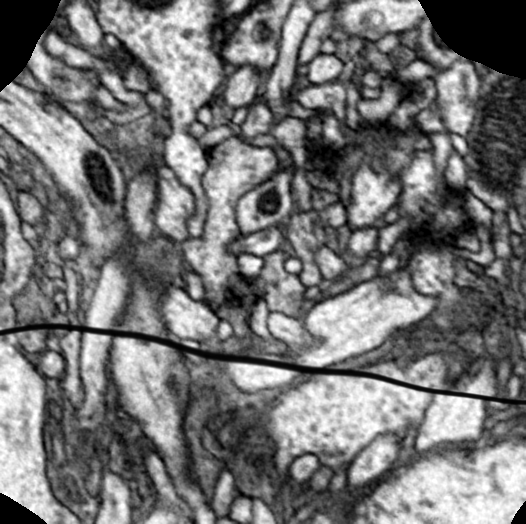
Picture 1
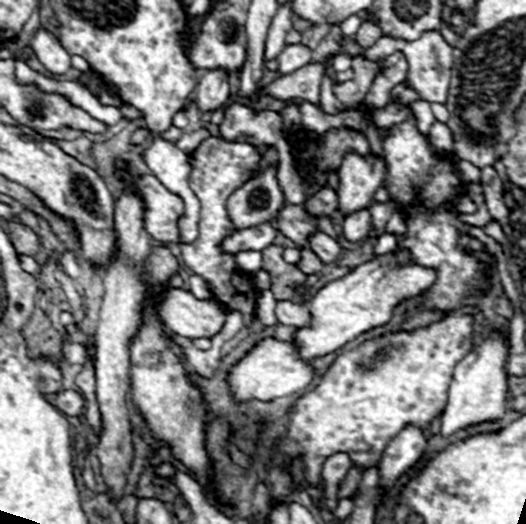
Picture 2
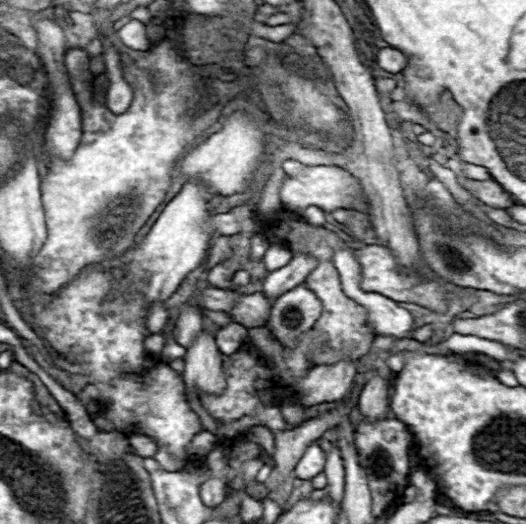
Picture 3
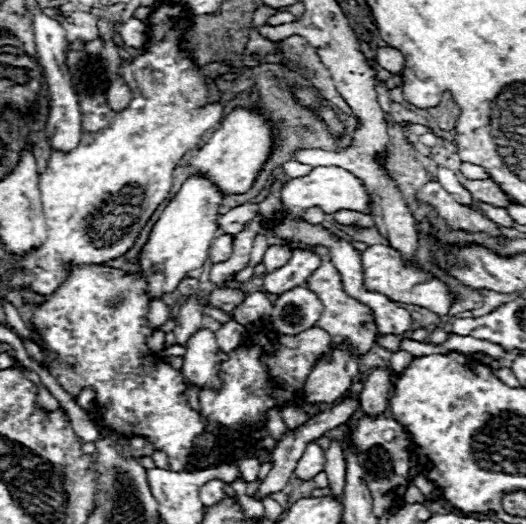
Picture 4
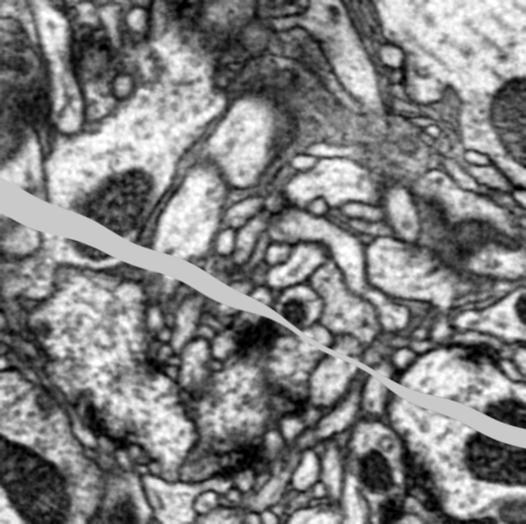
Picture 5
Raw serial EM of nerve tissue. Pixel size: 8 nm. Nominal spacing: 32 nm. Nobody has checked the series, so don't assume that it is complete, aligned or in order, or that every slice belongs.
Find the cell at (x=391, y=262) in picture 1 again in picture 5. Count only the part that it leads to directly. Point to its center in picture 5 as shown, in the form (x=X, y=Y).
(x=155, y=317)

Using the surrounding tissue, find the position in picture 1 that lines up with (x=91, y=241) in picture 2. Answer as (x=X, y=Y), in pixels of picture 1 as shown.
(x=96, y=223)

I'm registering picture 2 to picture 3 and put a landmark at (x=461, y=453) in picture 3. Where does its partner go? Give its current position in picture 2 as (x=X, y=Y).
(x=149, y=12)

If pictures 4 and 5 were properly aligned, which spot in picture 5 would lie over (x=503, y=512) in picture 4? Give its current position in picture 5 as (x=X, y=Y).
(x=500, y=520)

